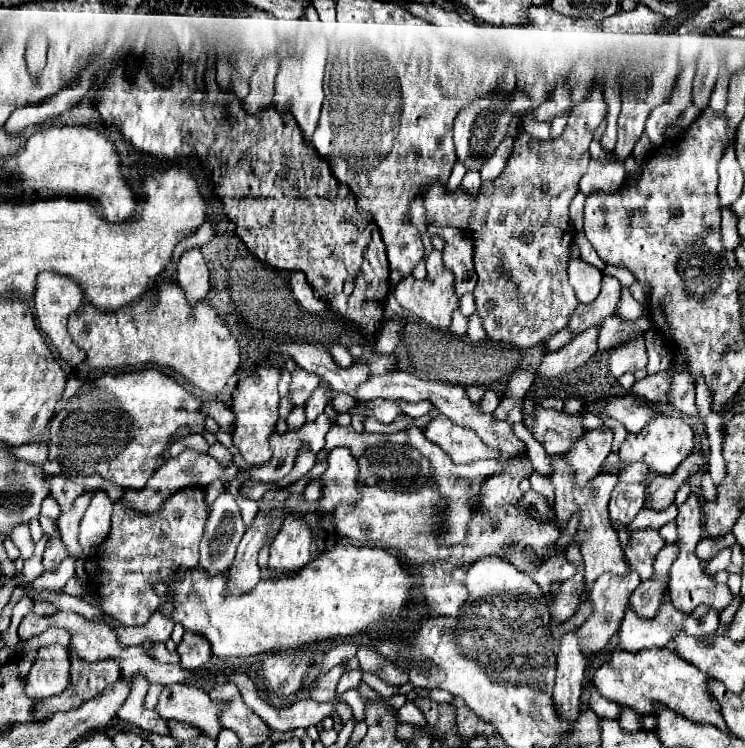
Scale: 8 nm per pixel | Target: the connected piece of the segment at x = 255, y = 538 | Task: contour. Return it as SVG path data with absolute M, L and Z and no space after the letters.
M283 509L275 511L271 515L259 513L255 517L253 525L247 529L245 537L241 539L241 543L237 547L235 561L229 569L227 593L231 593L231 595L249 593L261 579L261 569L257 565L257 553L267 539L267 523L275 521L275 519L283 519Z

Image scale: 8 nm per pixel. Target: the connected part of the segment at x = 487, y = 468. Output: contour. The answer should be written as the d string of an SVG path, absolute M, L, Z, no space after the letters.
M409 427L407 429L409 435L409 443L411 447L419 449L431 463L431 473L433 473L433 481L429 483L433 489L437 489L441 493L441 497L445 495L447 499L451 499L449 503L449 511L445 513L445 517L449 519L449 531L447 531L447 541L449 543L461 543L465 539L465 529L467 529L467 521L471 519L471 503L477 497L477 493L481 491L481 485L493 477L495 473L501 473L501 461L499 459L491 459L491 461L475 461L469 465L455 465L449 455L445 455L441 451L441 447L437 447L435 443L427 441L425 435L417 429L417 427Z

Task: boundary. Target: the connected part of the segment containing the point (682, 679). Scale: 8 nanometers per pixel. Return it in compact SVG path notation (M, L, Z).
M653 647L639 653L627 653L623 649L615 651L609 663L595 671L593 683L603 697L629 705L639 715L653 715L653 705L661 703L663 707L669 707L691 721L711 723L721 731L729 731L719 711L719 703L713 699L713 695L709 695L709 677L669 649Z

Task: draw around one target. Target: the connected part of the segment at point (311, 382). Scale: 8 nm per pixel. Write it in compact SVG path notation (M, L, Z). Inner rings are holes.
M295 369L291 373L291 377L293 377L293 381L291 381L291 399L293 399L295 405L303 407L309 401L309 397L313 395L313 391L321 385L321 379L317 379L317 375L307 373L303 369Z

